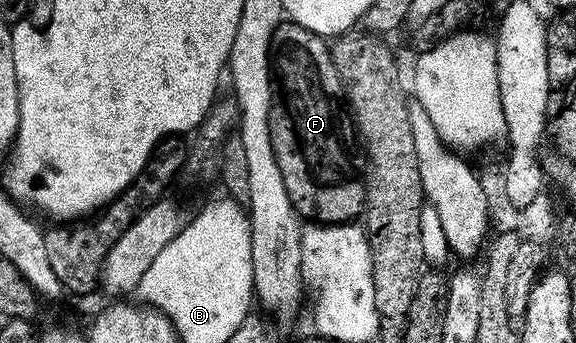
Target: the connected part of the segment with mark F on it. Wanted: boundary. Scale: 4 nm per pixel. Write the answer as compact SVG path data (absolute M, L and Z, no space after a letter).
M279 24L270 43L270 79L274 89L270 103L272 154L276 154L276 166L280 166L280 174L295 213L319 224L357 221L366 211L367 159L360 147L355 121L348 111L343 82L333 64L327 41L299 24Z

